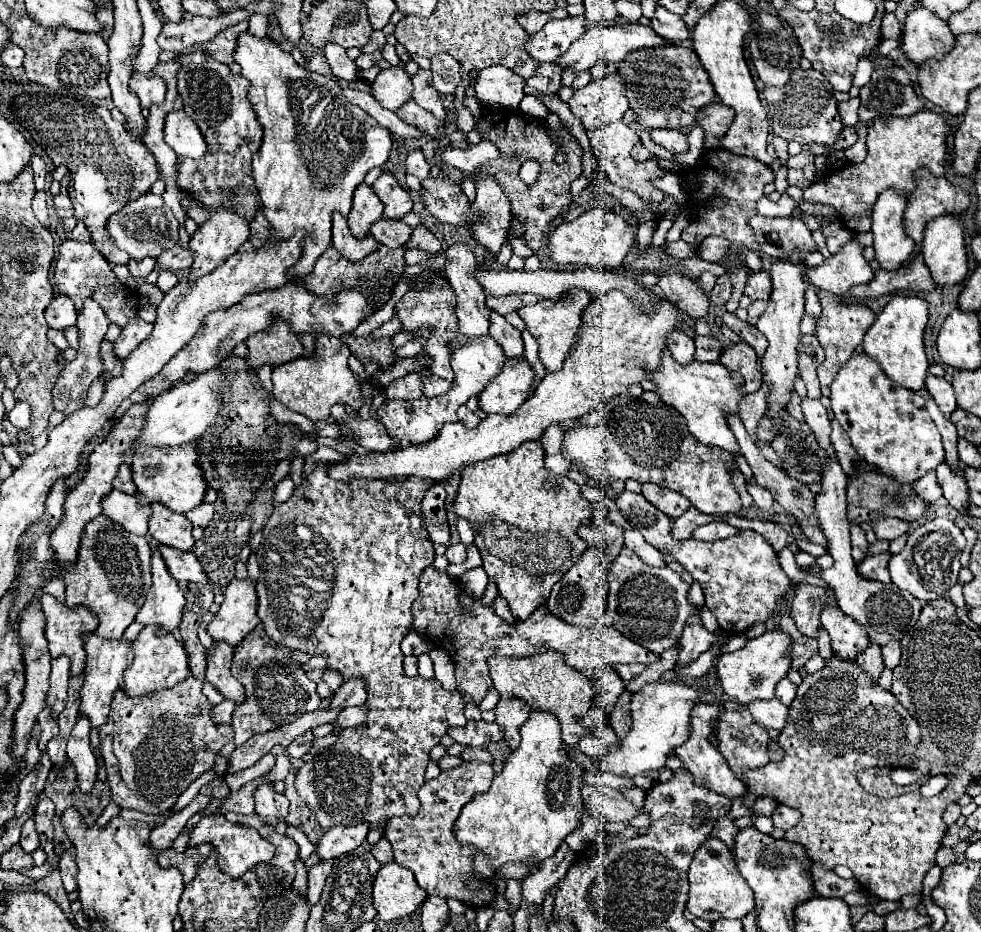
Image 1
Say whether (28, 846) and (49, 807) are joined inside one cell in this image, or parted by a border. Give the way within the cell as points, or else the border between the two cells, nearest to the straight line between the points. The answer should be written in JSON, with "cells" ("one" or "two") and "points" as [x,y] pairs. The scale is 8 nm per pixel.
{"cells":"two","points":[[32,819],[34,820],[35,828],[39,833],[40,847]]}

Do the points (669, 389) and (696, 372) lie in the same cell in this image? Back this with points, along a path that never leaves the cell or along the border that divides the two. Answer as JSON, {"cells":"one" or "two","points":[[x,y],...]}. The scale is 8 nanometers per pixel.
{"cells":"one","points":[[688,370]]}

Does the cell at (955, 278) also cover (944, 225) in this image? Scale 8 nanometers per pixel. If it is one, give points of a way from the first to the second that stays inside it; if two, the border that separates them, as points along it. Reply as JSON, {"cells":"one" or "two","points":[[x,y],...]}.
{"cells":"one","points":[[957,264]]}

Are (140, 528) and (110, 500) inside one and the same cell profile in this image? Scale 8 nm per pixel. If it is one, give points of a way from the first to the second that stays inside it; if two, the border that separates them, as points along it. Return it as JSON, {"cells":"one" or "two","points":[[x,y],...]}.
{"cells":"one","points":[[126,513]]}

